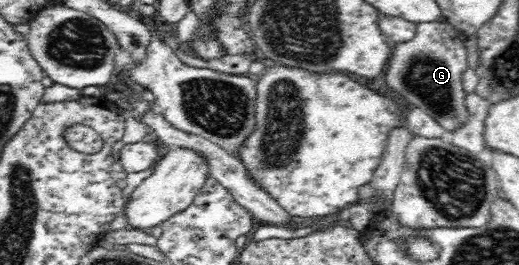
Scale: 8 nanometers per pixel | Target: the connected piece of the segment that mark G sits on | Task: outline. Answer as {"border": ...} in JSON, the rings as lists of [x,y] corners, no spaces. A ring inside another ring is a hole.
{"border":[[[445,20],[418,23],[412,40],[393,44],[387,62],[389,67],[384,72],[389,88],[452,133],[458,131],[470,117],[465,104],[468,93],[463,89],[462,81],[462,75],[468,68],[468,52],[463,45],[465,38],[467,34]]]}

